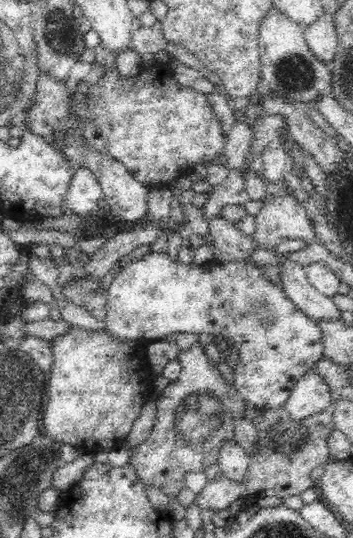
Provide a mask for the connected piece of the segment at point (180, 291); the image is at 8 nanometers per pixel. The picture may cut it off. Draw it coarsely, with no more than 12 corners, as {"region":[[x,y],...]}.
{"region":[[150,253],[106,331],[232,340],[233,386],[279,408],[325,357],[319,323],[254,262]]}

